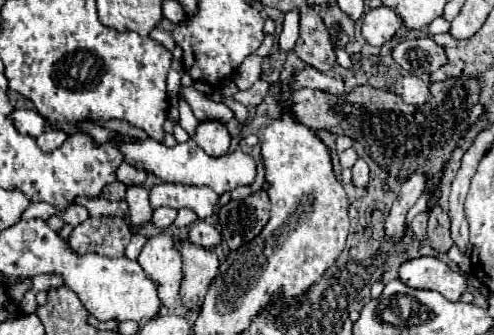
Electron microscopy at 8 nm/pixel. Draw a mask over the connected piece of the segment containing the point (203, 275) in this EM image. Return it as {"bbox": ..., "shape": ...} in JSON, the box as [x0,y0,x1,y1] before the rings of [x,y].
{"bbox":[177,240,219,310],"shape":[[[177,240],[177,248],[183,256],[181,302],[189,310],[201,310],[205,294],[219,270],[219,258],[215,252],[193,246],[187,240]]]}

